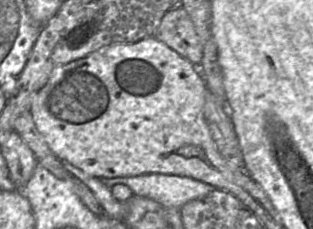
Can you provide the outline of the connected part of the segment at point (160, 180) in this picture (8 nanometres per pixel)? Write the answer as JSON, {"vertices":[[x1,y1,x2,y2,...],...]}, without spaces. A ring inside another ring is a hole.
{"vertices":[[165,174,100,179,107,186,128,186,135,195,152,199,165,208,179,211,188,202,203,198,214,190,211,185,203,182]]}

